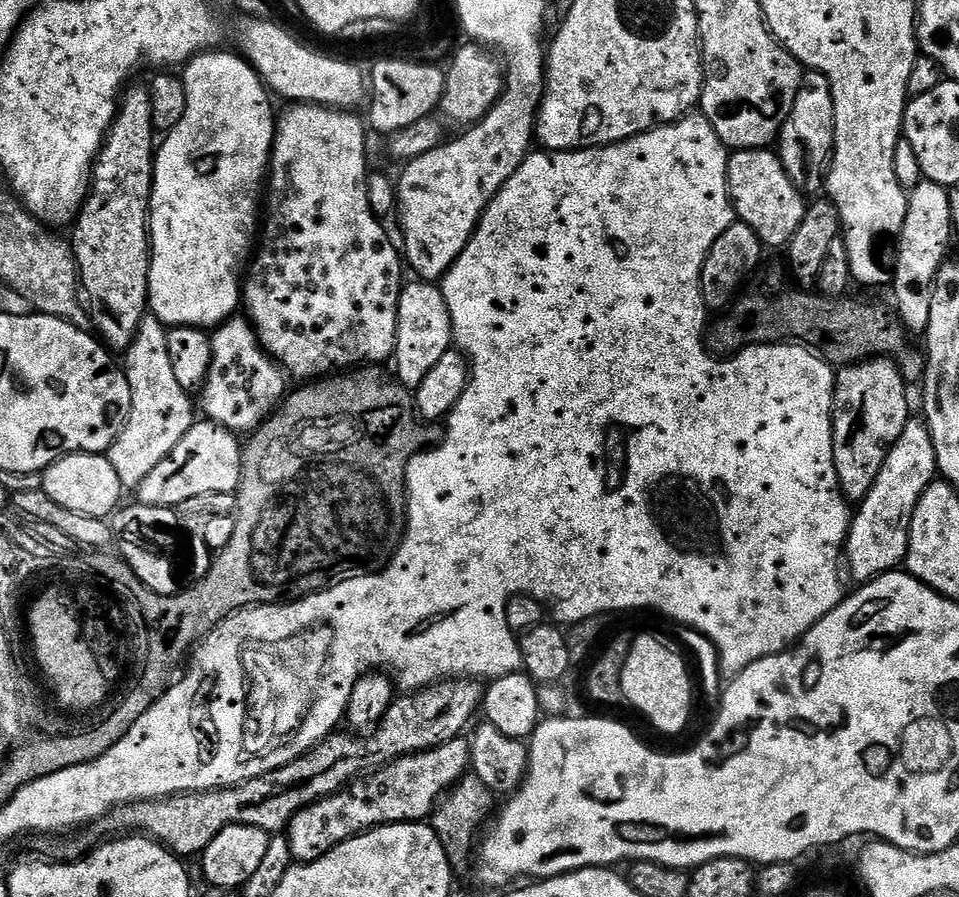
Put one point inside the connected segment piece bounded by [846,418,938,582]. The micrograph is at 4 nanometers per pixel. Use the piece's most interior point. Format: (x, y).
(878, 537)

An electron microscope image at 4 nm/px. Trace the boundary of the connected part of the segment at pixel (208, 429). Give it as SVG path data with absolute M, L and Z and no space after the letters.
M207 418L201 421L201 424L200 421L193 423L192 428L186 430L182 442L178 442L178 446L174 446L174 450L170 450L170 454L162 458L162 462L158 462L158 466L154 466L150 474L146 474L146 478L134 492L135 499L139 503L159 508L175 508L176 505L186 502L186 498L198 498L198 494L235 493L239 489L242 444L241 441L236 441L239 440L237 433L230 432L227 428L222 428Z

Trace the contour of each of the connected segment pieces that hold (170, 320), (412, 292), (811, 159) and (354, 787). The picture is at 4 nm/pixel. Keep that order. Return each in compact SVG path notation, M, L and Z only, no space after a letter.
M209 50L201 52L199 56L192 57L187 64L183 65L182 79L186 86L186 114L182 114L182 122L178 122L178 126L174 126L174 130L166 133L161 139L164 141L161 142L160 140L158 147L155 149L151 209L147 225L150 233L148 306L151 315L162 321L165 326L174 328L190 326L191 328L212 330L237 315L238 309L242 304L242 277L245 275L246 265L253 255L254 241L258 236L256 211L259 208L261 211L262 208L262 189L266 184L268 166L272 158L272 143L276 137L278 116L275 111L272 113L273 97L270 95L269 89L264 81L261 80L256 69L244 59L243 55L237 54L235 51L233 51L234 53L224 51Z
M432 282L405 283L400 290L398 302L398 326L396 327L396 350L394 375L405 388L414 390L434 370L438 358L453 347L452 323L446 298Z
M805 71L800 78L800 89L794 98L792 112L780 128L778 155L786 174L805 194L821 191L832 154L836 150L836 119L834 118L834 98L828 79L821 72Z
M457 738L428 752L400 756L383 768L356 777L341 792L335 792L294 814L286 829L291 859L297 864L309 864L334 850L334 846L383 824L427 821L446 789L469 771L471 758L468 740Z

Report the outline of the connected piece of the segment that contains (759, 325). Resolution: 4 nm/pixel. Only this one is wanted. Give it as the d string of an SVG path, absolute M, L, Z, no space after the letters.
M783 263L767 264L747 281L730 310L719 317L720 322L707 329L706 344L713 353L735 354L756 344L795 342L815 350L833 366L891 358L900 365L905 381L923 381L924 352L908 345L910 333L889 305L855 300L852 294L821 296L819 291L797 286Z

